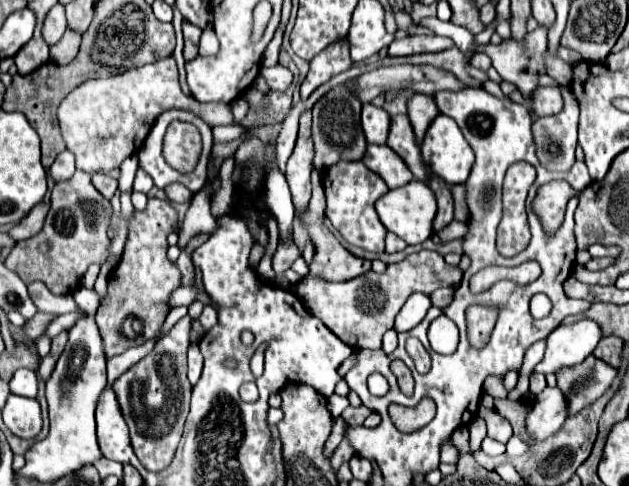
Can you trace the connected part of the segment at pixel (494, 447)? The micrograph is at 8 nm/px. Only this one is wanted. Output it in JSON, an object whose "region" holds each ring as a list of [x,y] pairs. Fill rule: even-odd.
{"region":[[[487,437],[487,439],[483,441],[481,449],[483,449],[487,455],[503,455],[503,453],[505,453],[505,445],[499,443],[499,441],[495,441],[495,439],[491,439],[491,437]]]}

